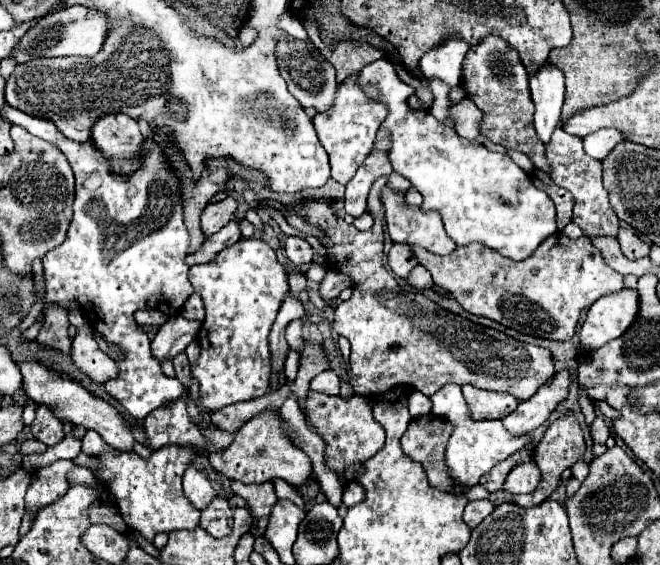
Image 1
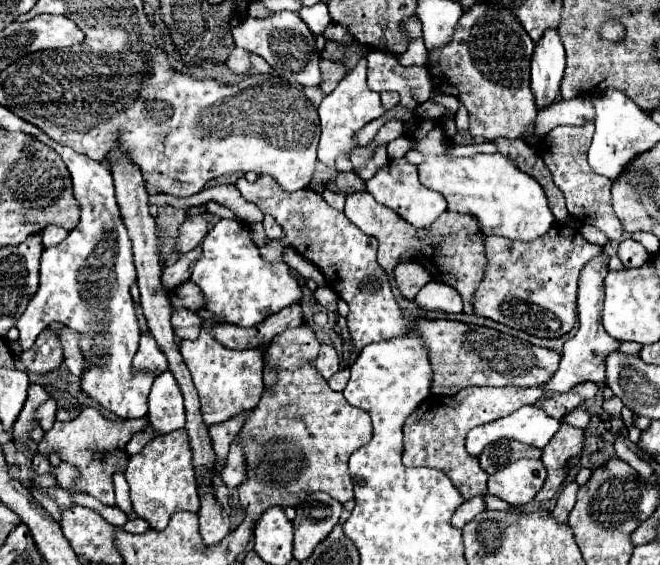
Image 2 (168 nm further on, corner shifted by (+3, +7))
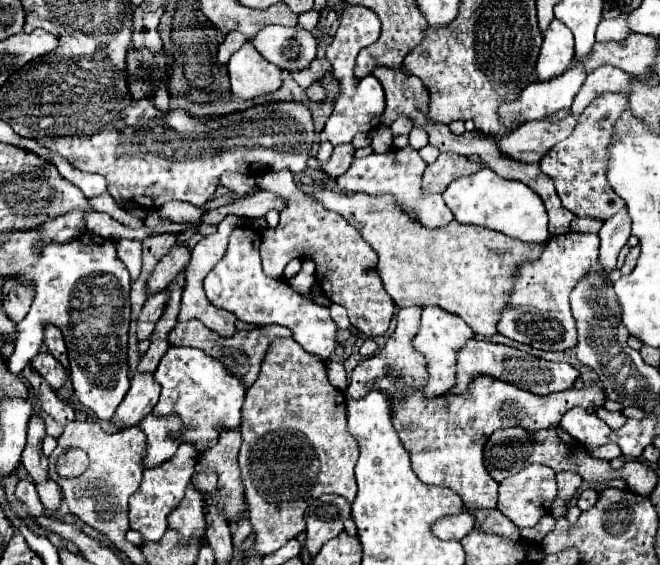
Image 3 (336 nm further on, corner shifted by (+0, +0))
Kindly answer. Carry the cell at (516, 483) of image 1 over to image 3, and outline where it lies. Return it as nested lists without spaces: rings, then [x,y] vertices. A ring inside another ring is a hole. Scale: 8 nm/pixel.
[[[532,464],[524,470],[520,470],[518,474],[506,478],[500,484],[500,496],[498,496],[498,510],[510,520],[514,522],[518,528],[532,528],[538,524],[538,520],[546,514],[550,514],[550,506],[556,498],[556,472],[542,466],[542,464]]]

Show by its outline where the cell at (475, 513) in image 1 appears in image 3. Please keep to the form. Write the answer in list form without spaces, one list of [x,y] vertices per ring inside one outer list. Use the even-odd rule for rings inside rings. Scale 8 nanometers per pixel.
[[[466,512],[456,514],[456,516],[438,518],[438,522],[434,522],[434,536],[440,540],[460,540],[470,530],[474,530],[474,516]]]

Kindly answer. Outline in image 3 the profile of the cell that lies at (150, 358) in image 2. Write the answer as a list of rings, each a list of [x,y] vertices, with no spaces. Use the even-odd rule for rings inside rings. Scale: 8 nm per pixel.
[[[136,374],[132,378],[130,390],[126,392],[126,398],[120,402],[112,424],[116,430],[124,430],[130,426],[138,426],[146,414],[152,412],[160,396],[160,386],[154,380],[152,374]]]

